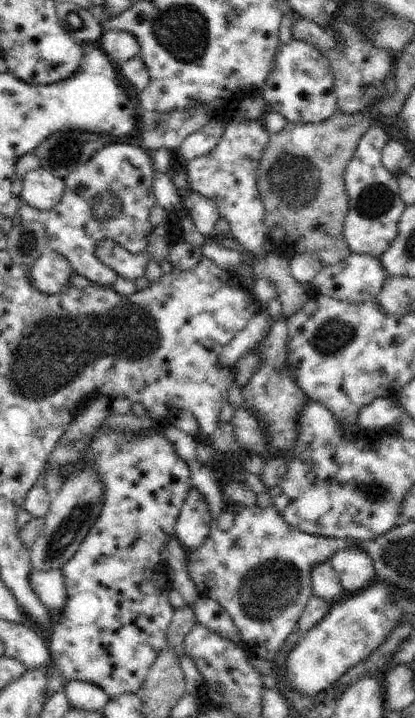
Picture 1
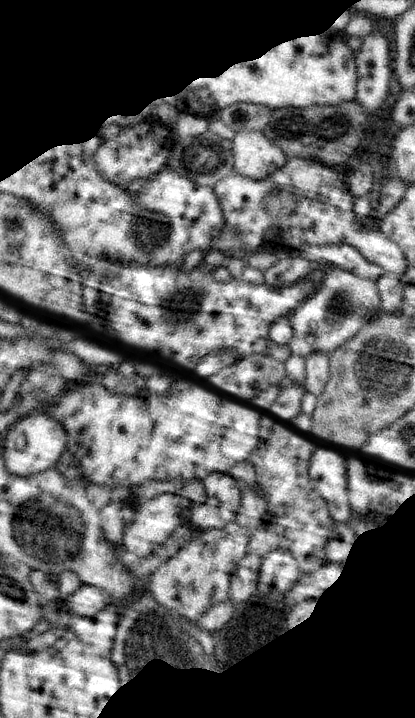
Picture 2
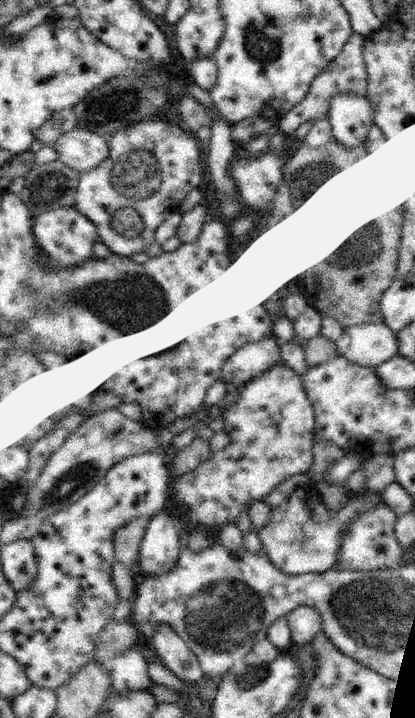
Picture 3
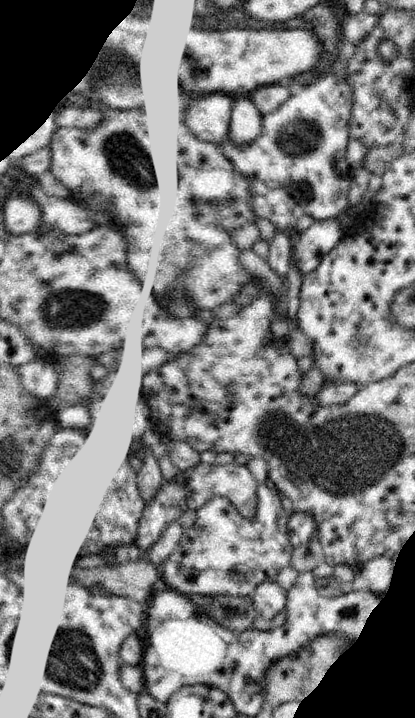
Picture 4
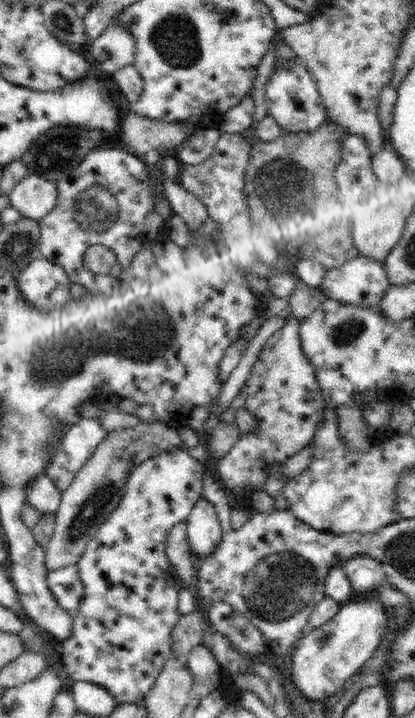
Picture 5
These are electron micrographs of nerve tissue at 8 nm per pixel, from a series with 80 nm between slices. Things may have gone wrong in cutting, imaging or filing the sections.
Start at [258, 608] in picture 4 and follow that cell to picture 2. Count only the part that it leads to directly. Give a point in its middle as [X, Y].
[255, 157]

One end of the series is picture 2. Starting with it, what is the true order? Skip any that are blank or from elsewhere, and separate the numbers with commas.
2, 3, 5, 1, 4

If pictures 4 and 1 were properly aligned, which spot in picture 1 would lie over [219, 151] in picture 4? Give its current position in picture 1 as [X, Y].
[326, 535]

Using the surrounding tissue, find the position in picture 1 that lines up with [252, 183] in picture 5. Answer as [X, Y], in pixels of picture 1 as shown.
[261, 179]

